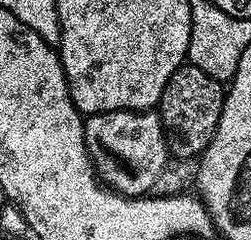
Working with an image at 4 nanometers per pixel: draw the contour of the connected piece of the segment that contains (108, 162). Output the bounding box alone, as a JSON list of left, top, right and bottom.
[83,110,169,197]

